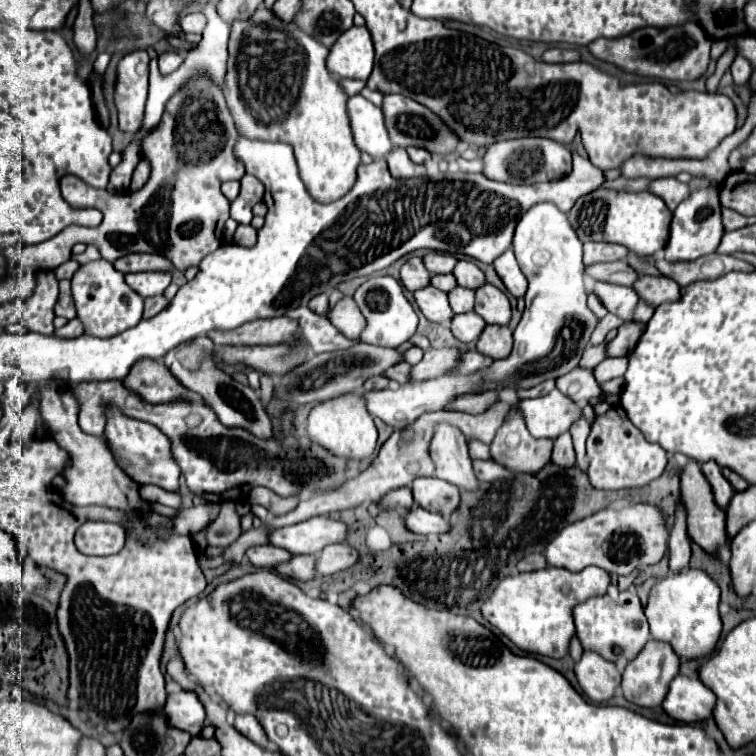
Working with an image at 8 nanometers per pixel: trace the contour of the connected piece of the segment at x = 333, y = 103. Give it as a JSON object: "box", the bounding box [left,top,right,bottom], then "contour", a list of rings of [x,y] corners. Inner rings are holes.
{"box":[224,6,360,204],"contour":[[[260,6],[250,20],[240,20],[232,24],[230,42],[228,42],[228,64],[224,76],[224,94],[232,110],[236,130],[250,140],[266,142],[286,142],[294,148],[296,164],[300,178],[308,194],[322,204],[342,198],[356,182],[356,168],[360,166],[360,150],[356,148],[350,132],[346,100],[348,96],[340,90],[336,78],[330,76],[326,68],[328,48],[320,46],[314,38],[308,38],[302,30],[296,30],[296,24],[280,22]]]}

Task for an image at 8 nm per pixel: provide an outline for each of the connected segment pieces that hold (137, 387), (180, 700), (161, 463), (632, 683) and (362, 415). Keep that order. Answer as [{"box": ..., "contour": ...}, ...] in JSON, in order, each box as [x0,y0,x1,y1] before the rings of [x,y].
[{"box":[124,358,186,404],"contour":[[[140,358],[124,378],[124,386],[150,404],[164,404],[186,396],[186,388],[170,370],[152,358]]]},{"box":[164,692,206,736],"contour":[[[194,692],[170,694],[164,704],[164,714],[168,726],[178,730],[188,730],[188,734],[198,736],[206,724],[206,712]]]},{"box":[104,406,180,492],"contour":[[[106,406],[106,426],[104,426],[104,438],[114,454],[116,464],[124,470],[128,478],[140,484],[156,484],[168,492],[178,492],[178,478],[180,478],[180,466],[176,464],[172,450],[170,450],[170,438],[162,434],[154,424],[134,420],[124,416],[116,406]]]},{"box":[622,640,680,708],"contour":[[[648,640],[644,650],[638,654],[638,658],[632,660],[624,670],[624,676],[622,676],[622,694],[624,694],[624,698],[628,702],[640,706],[640,708],[660,706],[662,700],[666,698],[668,684],[678,674],[678,666],[680,666],[680,658],[674,654],[674,650],[668,644]]]},{"box":[308,392,378,460],"contour":[[[348,392],[344,396],[320,402],[310,410],[308,436],[314,442],[320,442],[320,446],[326,450],[332,450],[332,454],[362,460],[374,452],[378,432],[370,412],[366,410],[366,400],[360,396],[360,392]]]}]

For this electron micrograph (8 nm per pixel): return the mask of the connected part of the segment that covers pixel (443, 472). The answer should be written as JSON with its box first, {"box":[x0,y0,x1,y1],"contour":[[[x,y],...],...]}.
{"box":[430,426,480,492],"contour":[[[438,426],[430,444],[430,456],[436,466],[436,478],[468,492],[476,492],[480,488],[480,482],[472,472],[472,460],[468,456],[464,434],[460,434],[454,426]]]}

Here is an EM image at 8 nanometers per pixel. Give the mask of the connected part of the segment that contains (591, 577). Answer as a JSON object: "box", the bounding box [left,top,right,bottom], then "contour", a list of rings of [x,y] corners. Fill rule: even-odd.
{"box":[482,566,608,658],"contour":[[[548,566],[536,572],[514,574],[504,578],[504,582],[500,582],[500,586],[492,592],[492,598],[488,598],[488,602],[484,602],[482,606],[482,614],[490,624],[502,630],[520,650],[550,658],[564,658],[576,632],[572,620],[574,606],[592,596],[604,596],[608,584],[608,572],[596,566],[590,566],[582,572]],[[564,588],[568,590],[564,592]]]}

